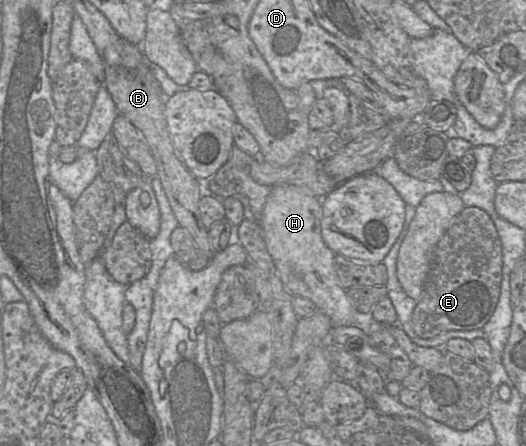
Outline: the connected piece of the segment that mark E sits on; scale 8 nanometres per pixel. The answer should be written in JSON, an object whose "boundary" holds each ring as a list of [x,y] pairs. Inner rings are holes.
{"boundary":[[[467,207],[454,218],[437,243],[423,295],[412,315],[415,333],[424,339],[447,331],[482,329],[500,296],[502,245],[491,217],[478,207]]]}

